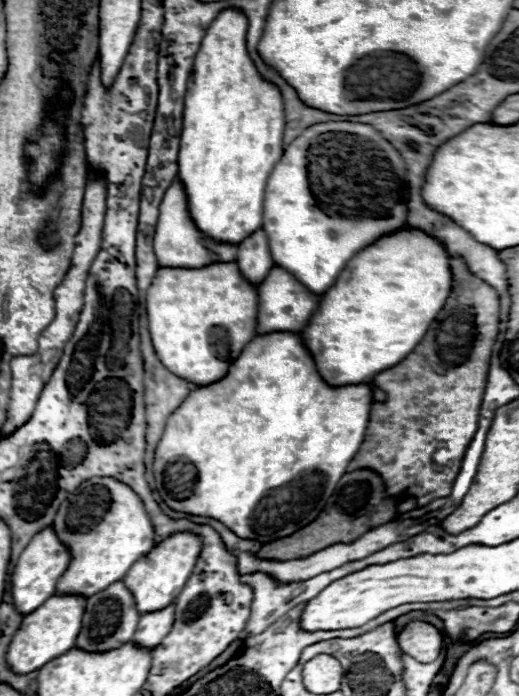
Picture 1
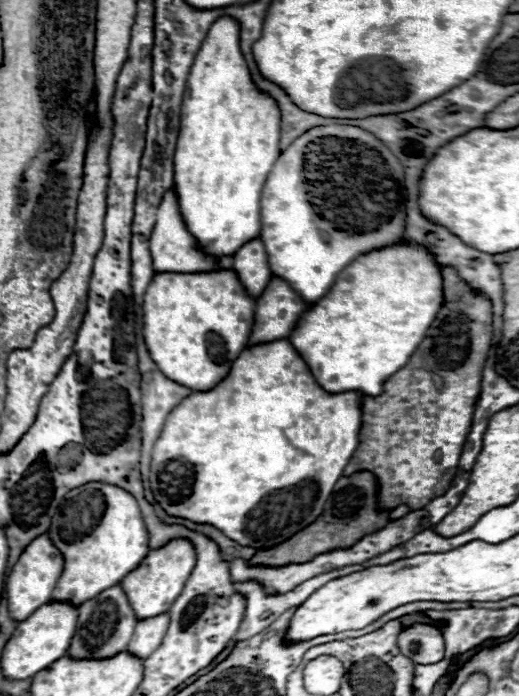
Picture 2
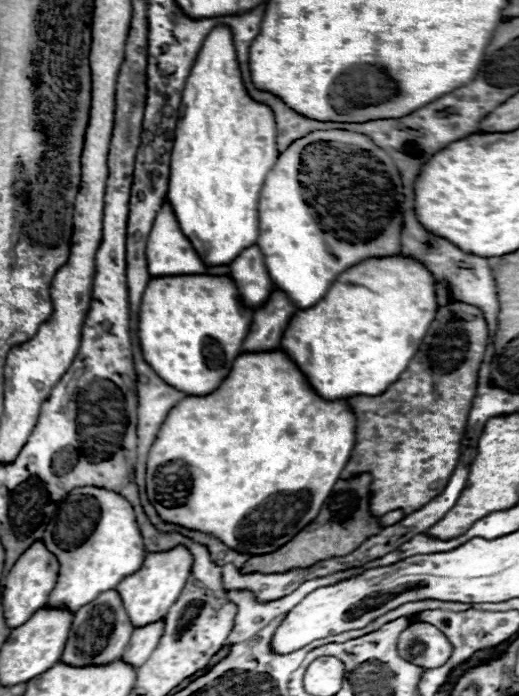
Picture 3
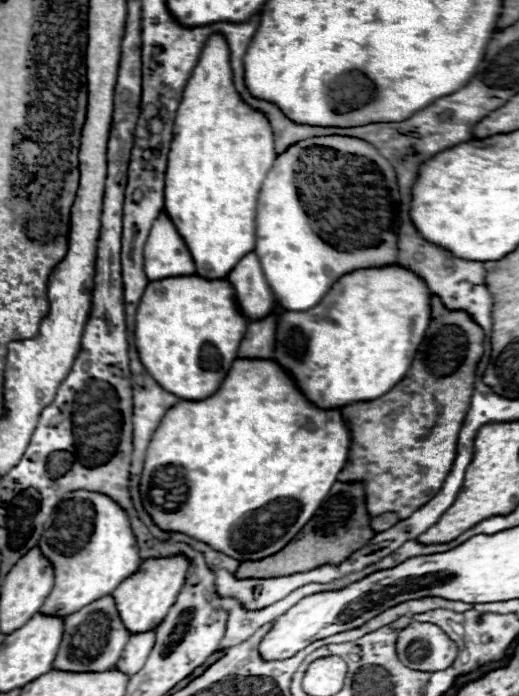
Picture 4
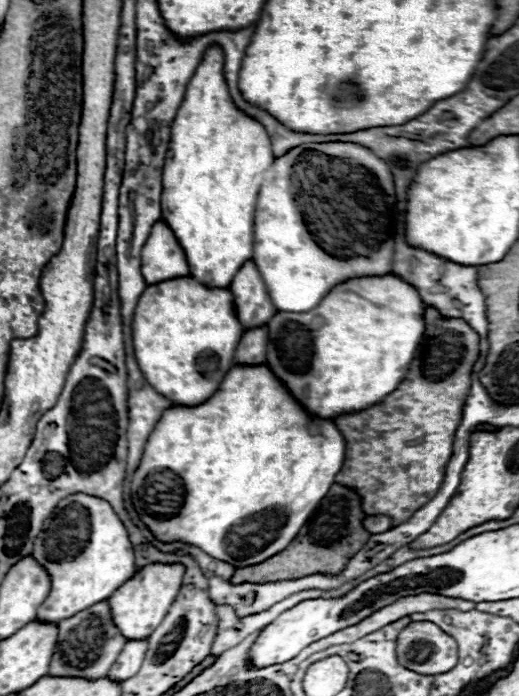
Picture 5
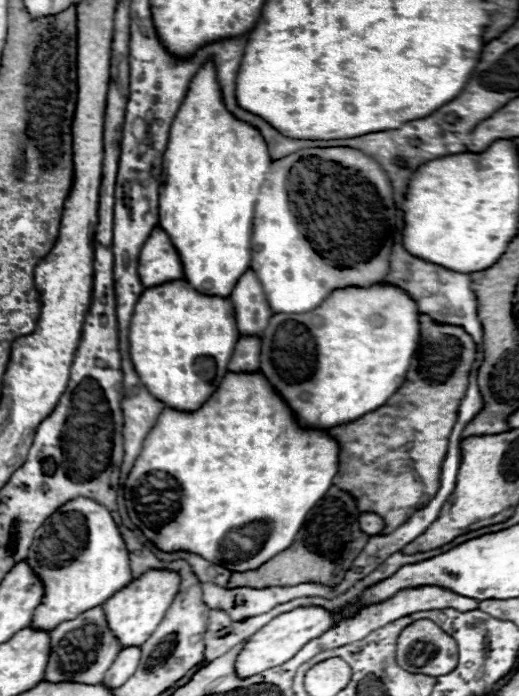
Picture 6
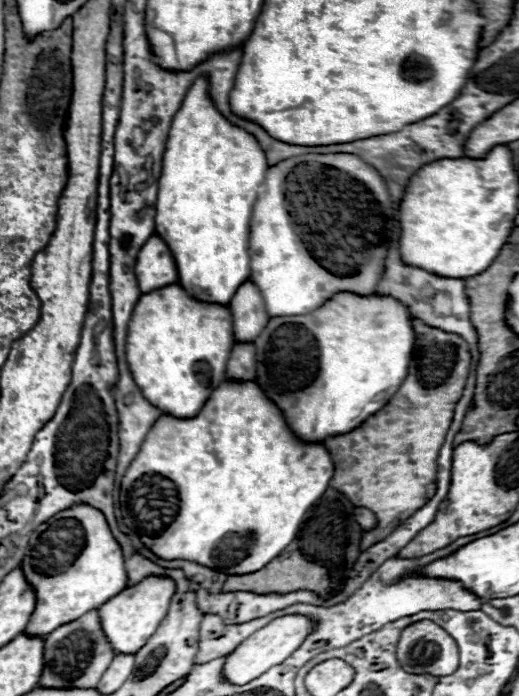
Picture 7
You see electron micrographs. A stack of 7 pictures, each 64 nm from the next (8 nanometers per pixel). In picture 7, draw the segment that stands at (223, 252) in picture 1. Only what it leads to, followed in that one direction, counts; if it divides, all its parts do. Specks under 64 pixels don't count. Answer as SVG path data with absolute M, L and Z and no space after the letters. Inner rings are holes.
M154 234L152 240L148 240L148 244L144 244L144 248L140 250L140 256L136 260L136 276L144 294L178 280L174 256L158 234Z

